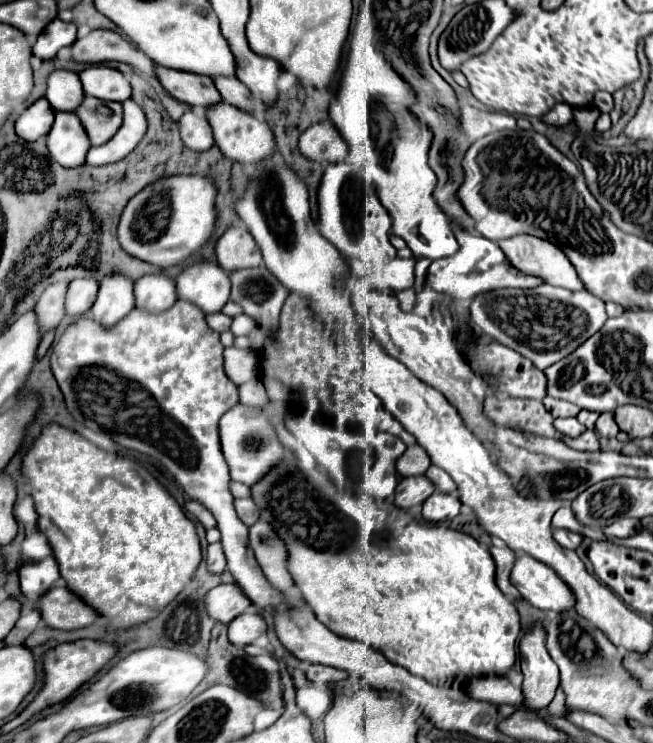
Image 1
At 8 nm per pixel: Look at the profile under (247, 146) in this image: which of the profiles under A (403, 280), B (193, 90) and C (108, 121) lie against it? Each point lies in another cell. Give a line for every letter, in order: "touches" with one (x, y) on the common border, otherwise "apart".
A: apart
B: touches (213, 105)
C: apart

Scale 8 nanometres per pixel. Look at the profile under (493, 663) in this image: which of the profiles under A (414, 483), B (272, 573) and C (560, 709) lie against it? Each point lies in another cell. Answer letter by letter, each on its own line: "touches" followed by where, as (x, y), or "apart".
A: touches (399, 507)
B: touches (287, 549)
C: apart

